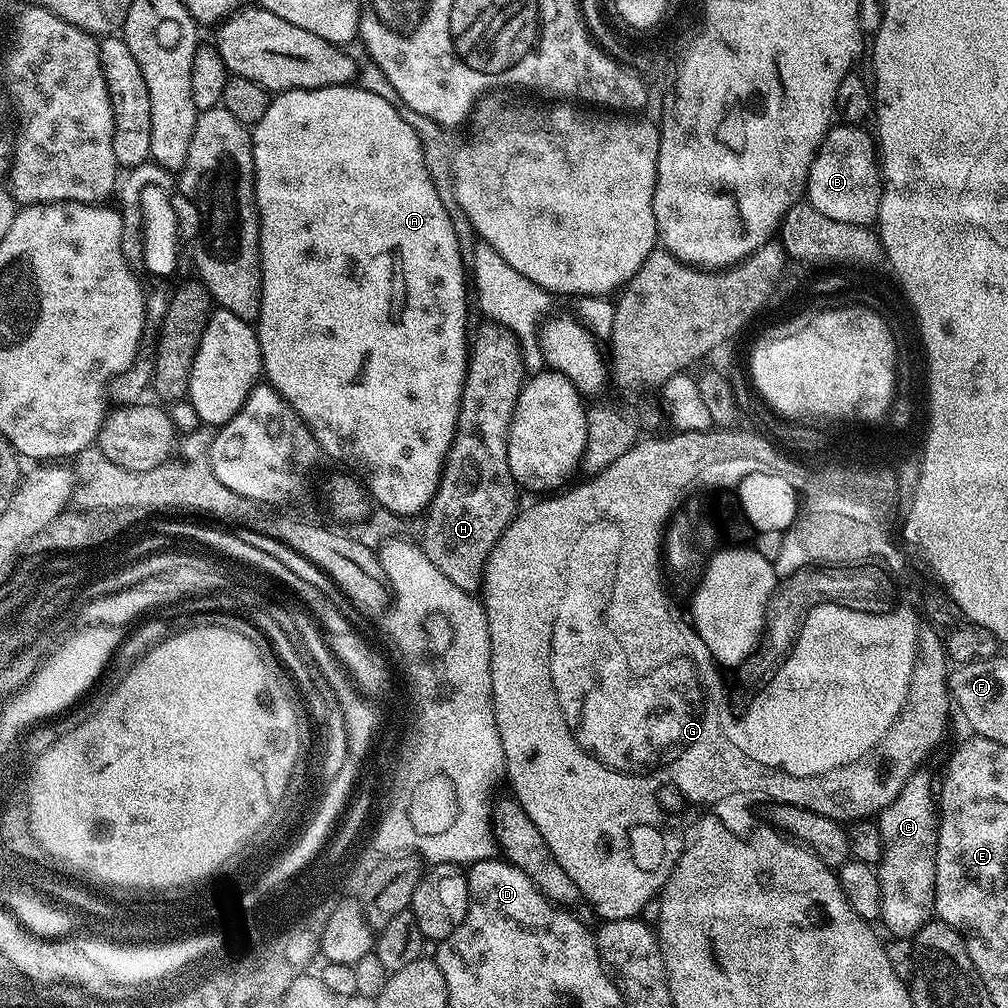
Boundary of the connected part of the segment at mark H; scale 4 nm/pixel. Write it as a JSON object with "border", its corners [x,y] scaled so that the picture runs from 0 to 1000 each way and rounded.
{"border":[[[479,319],[471,322],[470,332],[464,347],[464,370],[460,376],[460,386],[456,396],[456,410],[452,420],[452,434],[448,437],[448,447],[442,457],[442,467],[438,475],[433,493],[423,505],[421,516],[421,537],[419,543],[423,554],[458,585],[472,589],[480,577],[480,563],[486,546],[511,514],[514,507],[512,488],[514,481],[506,466],[504,457],[504,432],[506,419],[510,415],[510,403],[514,391],[520,385],[520,349],[516,346],[517,334],[502,321]]]}

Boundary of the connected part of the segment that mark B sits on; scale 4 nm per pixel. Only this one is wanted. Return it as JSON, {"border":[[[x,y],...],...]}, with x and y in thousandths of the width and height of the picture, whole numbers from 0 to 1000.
{"border":[[[830,122],[822,127],[821,135],[811,149],[808,161],[802,170],[800,188],[801,201],[812,208],[812,212],[819,212],[819,216],[827,216],[827,220],[843,220],[865,224],[873,217],[873,188],[875,186],[875,164],[871,158],[871,143],[860,126],[847,123]]]}

